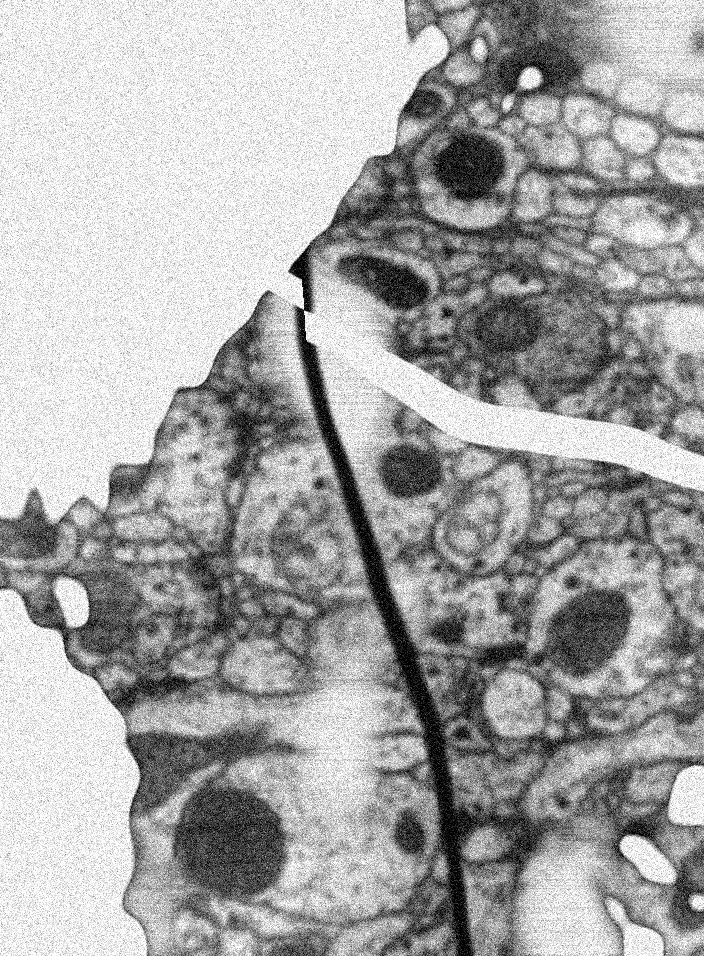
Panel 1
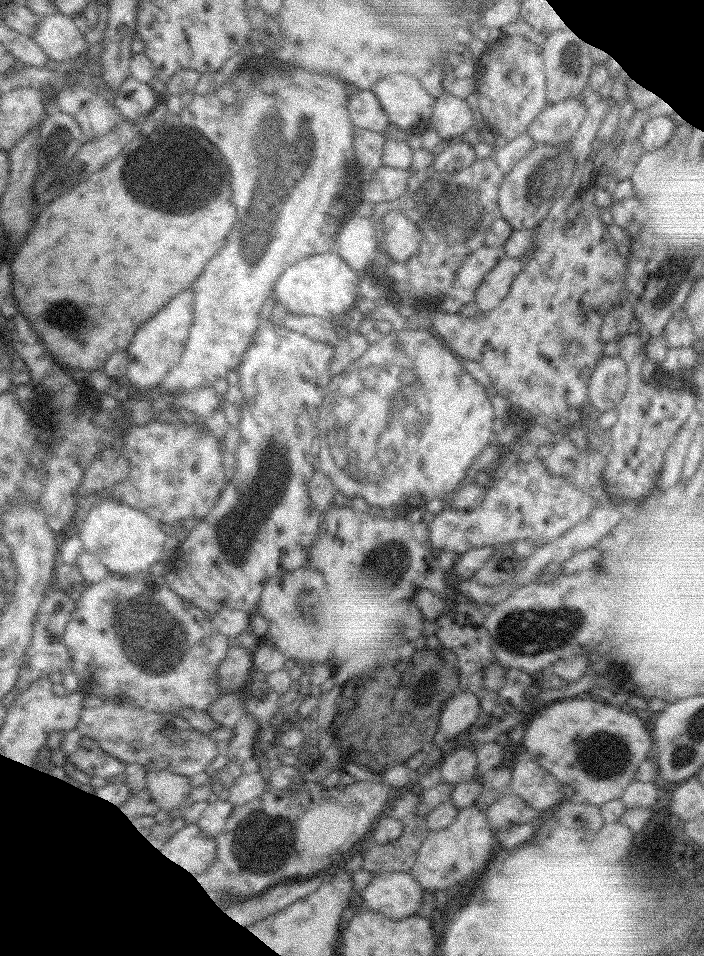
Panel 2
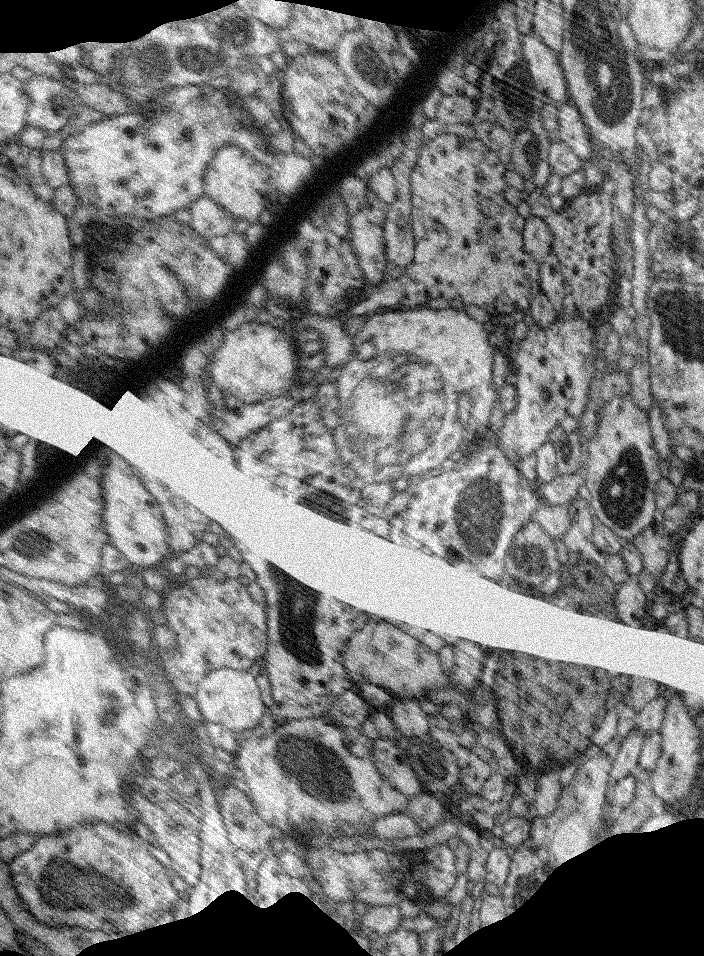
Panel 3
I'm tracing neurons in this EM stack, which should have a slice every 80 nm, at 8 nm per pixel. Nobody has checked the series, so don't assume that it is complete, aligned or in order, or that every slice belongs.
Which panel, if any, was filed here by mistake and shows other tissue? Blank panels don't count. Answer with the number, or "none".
none

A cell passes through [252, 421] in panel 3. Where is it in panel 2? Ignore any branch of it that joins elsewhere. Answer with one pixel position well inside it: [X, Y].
[316, 328]

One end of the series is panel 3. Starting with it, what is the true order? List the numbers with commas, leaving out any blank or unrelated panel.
3, 2, 1

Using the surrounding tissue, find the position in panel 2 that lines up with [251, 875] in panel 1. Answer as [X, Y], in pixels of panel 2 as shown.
[145, 169]

